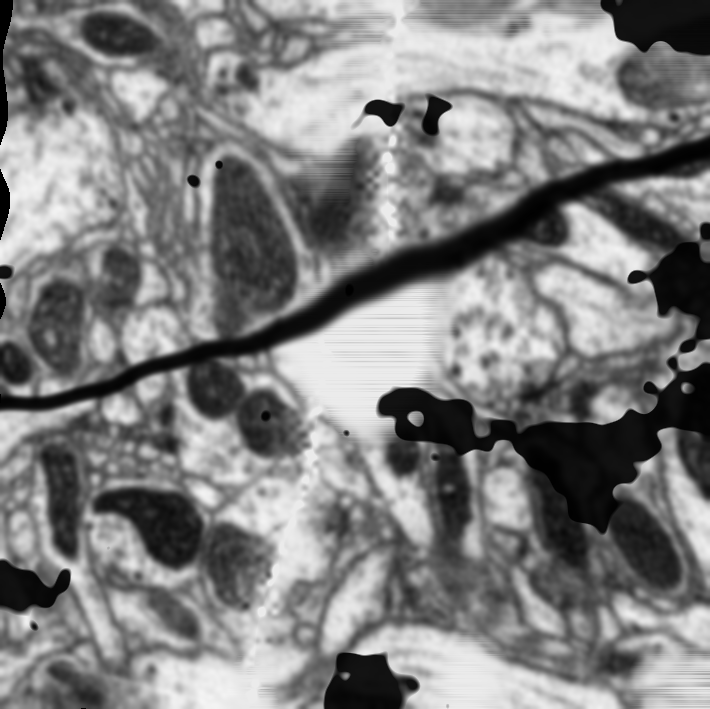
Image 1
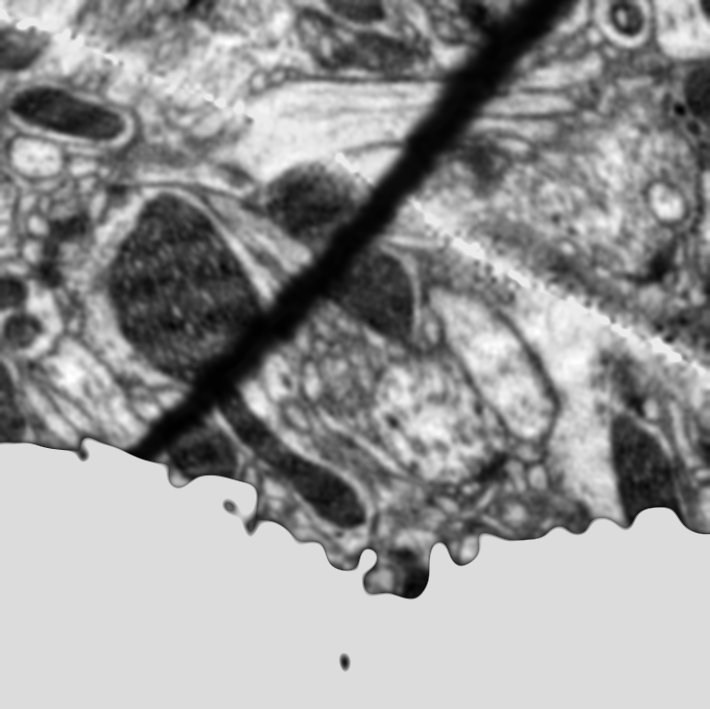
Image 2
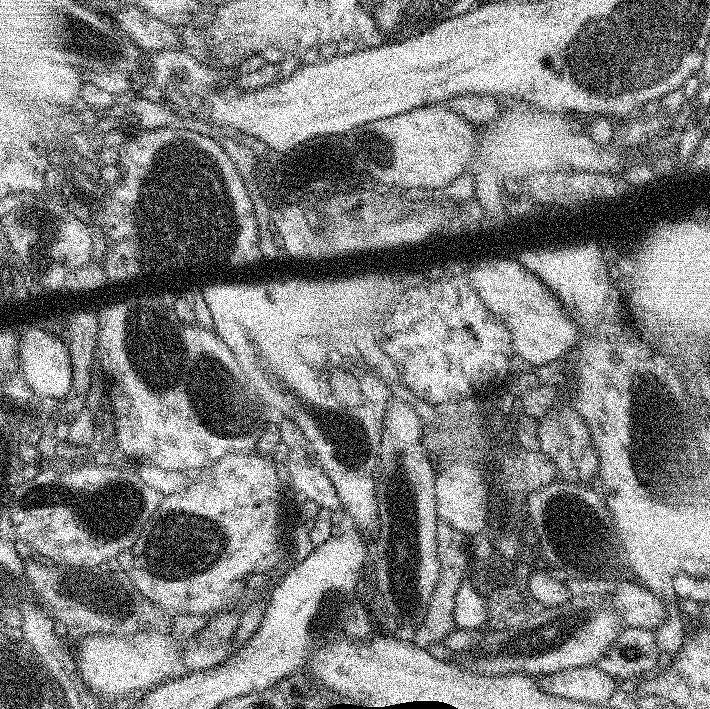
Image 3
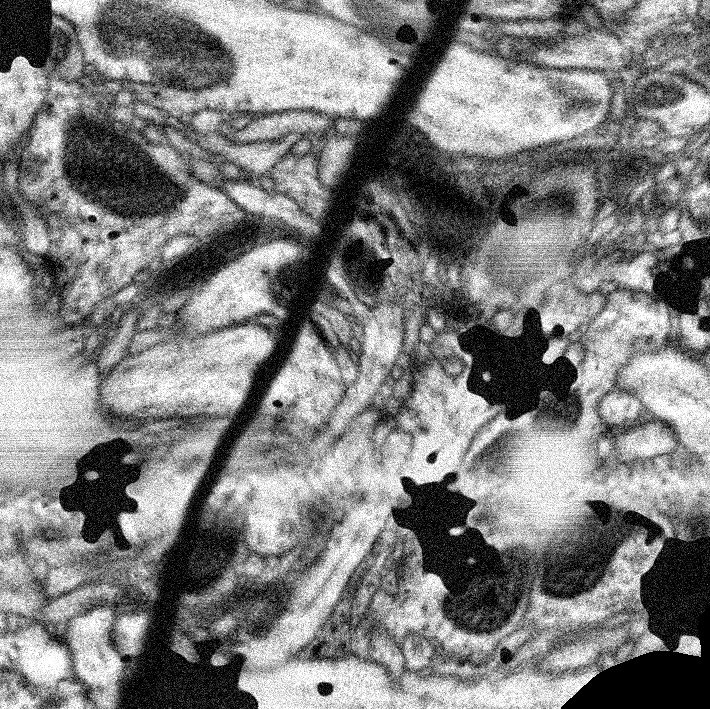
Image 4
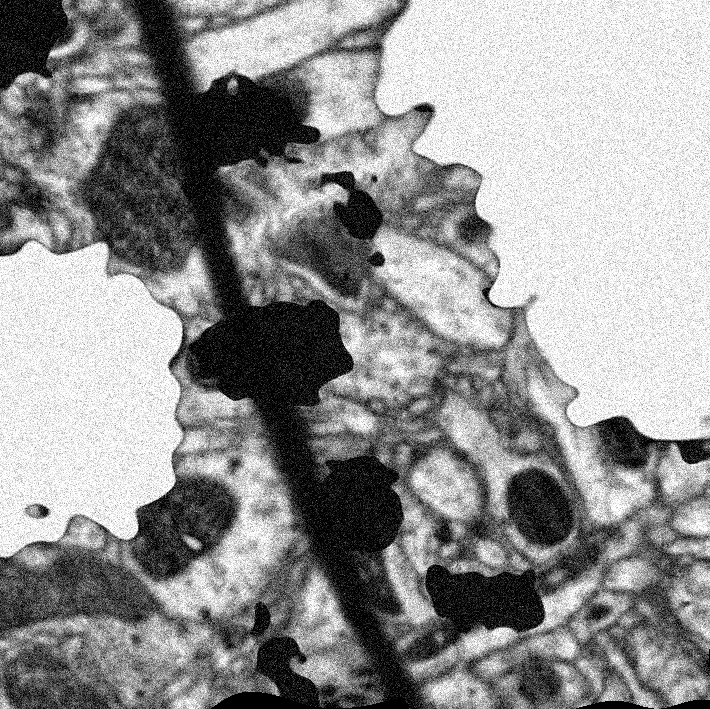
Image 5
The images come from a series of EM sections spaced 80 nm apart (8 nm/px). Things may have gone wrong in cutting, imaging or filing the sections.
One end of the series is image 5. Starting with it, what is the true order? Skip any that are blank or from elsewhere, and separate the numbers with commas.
5, 2, 3, 1, 4

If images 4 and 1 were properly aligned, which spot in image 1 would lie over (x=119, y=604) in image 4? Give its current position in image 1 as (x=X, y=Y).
(x=703, y=588)

